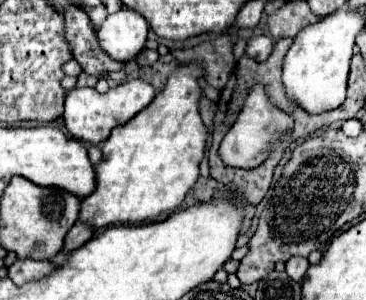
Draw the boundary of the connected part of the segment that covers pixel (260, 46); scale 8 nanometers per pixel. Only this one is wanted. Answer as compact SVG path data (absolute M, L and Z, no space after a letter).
M252 37L248 41L248 47L246 47L246 55L252 57L254 61L266 61L268 55L272 53L272 47L274 47L274 41L270 37Z

